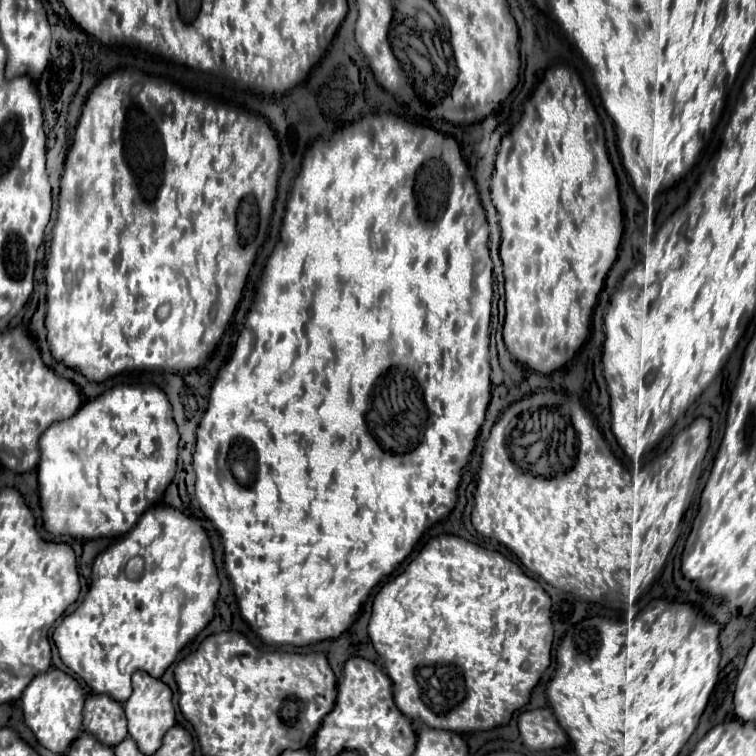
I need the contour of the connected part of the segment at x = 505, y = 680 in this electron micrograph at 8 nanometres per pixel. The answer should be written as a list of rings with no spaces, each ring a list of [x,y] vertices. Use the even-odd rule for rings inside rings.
[[[438,535],[438,537],[430,539],[424,545],[424,549],[408,563],[408,567],[400,575],[396,575],[392,581],[382,585],[380,591],[376,593],[376,599],[372,605],[372,617],[370,617],[370,625],[368,625],[368,637],[374,645],[374,649],[378,651],[378,655],[382,655],[388,677],[394,681],[392,683],[394,685],[394,701],[396,701],[398,709],[404,715],[408,715],[410,719],[424,721],[428,727],[456,731],[456,733],[486,731],[486,729],[492,729],[494,725],[504,725],[516,709],[520,709],[522,705],[528,703],[530,691],[534,689],[534,685],[540,681],[542,673],[550,665],[552,633],[554,631],[552,631],[552,621],[550,621],[550,597],[542,589],[542,585],[536,583],[534,579],[530,579],[518,563],[514,563],[500,551],[484,549],[484,547],[480,547],[472,541],[466,541],[458,535]]]

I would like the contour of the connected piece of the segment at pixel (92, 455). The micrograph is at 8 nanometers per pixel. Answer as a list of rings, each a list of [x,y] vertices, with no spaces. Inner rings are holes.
[[[122,385],[122,387],[112,387],[108,391],[104,391],[102,395],[98,395],[96,399],[84,403],[78,413],[66,421],[56,421],[54,425],[50,425],[50,429],[46,429],[46,433],[40,437],[40,463],[38,463],[38,487],[40,487],[40,501],[42,501],[42,511],[44,511],[44,527],[54,533],[54,535],[70,535],[70,537],[122,537],[124,533],[128,533],[136,521],[140,519],[140,515],[160,503],[168,483],[172,481],[174,473],[176,473],[176,457],[178,457],[178,429],[174,425],[174,417],[172,417],[172,409],[170,409],[170,401],[166,397],[166,393],[158,387],[158,385],[144,385],[144,387],[134,387],[134,385]]]

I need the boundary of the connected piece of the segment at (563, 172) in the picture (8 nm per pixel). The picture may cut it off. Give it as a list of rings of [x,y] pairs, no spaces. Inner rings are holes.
[[[556,65],[550,67],[544,73],[542,85],[546,87],[544,91],[534,91],[534,97],[530,97],[524,105],[524,114],[522,115],[518,125],[514,127],[514,131],[506,133],[502,139],[502,145],[498,149],[498,157],[494,163],[494,171],[490,175],[490,195],[492,195],[492,203],[498,211],[498,225],[500,225],[500,259],[504,263],[504,289],[506,289],[506,321],[504,321],[504,343],[510,351],[510,355],[538,371],[538,373],[552,373],[558,367],[562,367],[566,361],[570,361],[574,357],[574,353],[578,351],[578,347],[584,343],[586,335],[588,335],[588,327],[590,327],[590,315],[596,303],[596,297],[604,285],[606,273],[612,267],[612,263],[616,261],[618,255],[618,245],[622,239],[622,205],[620,205],[620,193],[618,193],[618,181],[614,175],[614,167],[608,159],[608,151],[606,151],[606,139],[604,139],[604,129],[602,123],[588,99],[586,87],[582,85],[580,77],[576,77],[572,73],[572,69],[564,67],[564,65]]]

